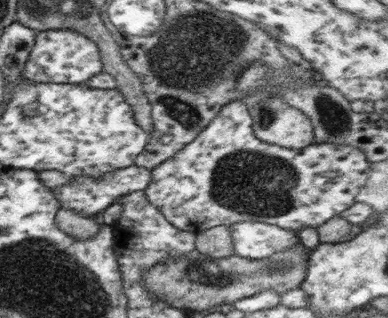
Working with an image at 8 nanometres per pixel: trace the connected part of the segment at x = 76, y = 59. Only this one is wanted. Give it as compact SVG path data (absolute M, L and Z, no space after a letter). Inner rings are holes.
M70 30L37 32L24 67L24 78L37 83L82 84L103 71L97 44L82 33Z

